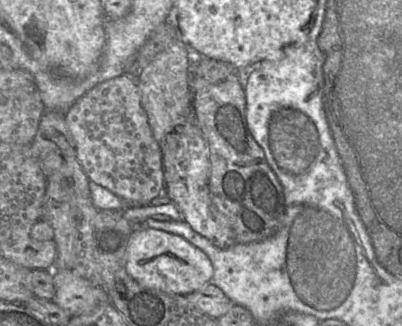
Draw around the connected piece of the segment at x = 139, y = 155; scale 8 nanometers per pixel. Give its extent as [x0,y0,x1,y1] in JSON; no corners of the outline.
[65,75,164,206]

